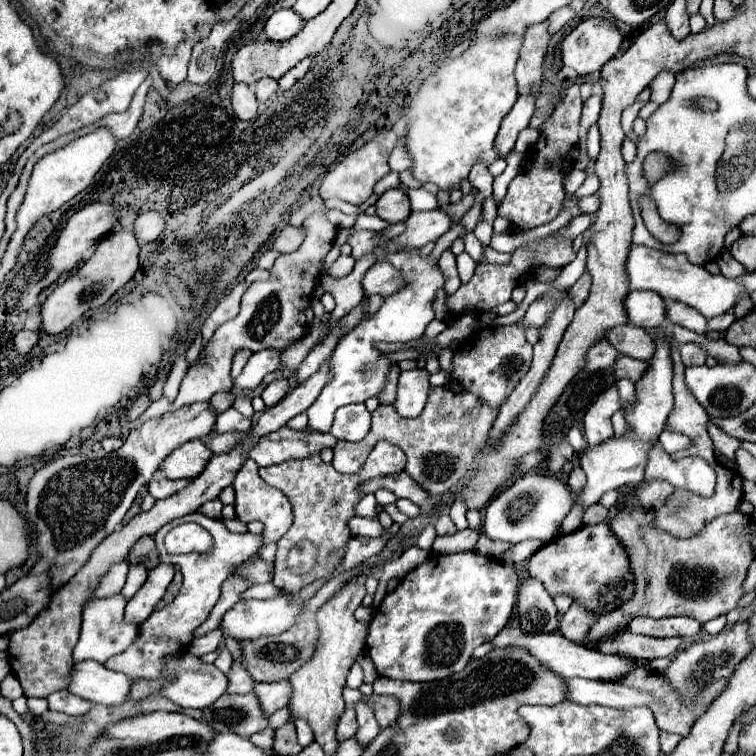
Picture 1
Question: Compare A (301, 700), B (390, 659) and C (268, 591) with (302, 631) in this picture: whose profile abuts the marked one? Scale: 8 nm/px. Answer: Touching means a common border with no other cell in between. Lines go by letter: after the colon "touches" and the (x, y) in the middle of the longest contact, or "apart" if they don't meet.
A: touches (314, 647)
B: apart
C: apart

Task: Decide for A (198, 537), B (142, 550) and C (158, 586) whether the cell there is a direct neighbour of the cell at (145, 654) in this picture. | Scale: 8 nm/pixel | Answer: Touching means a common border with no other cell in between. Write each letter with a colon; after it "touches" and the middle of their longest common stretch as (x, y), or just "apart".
A: touches (191, 552)
B: touches (156, 549)
C: touches (168, 564)

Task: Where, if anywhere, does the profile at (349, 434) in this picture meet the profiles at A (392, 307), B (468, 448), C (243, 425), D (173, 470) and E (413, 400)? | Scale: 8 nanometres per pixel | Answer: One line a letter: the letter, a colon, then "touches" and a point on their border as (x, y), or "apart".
A: touches (340, 407)
B: touches (365, 434)
C: apart
D: apart
E: apart

